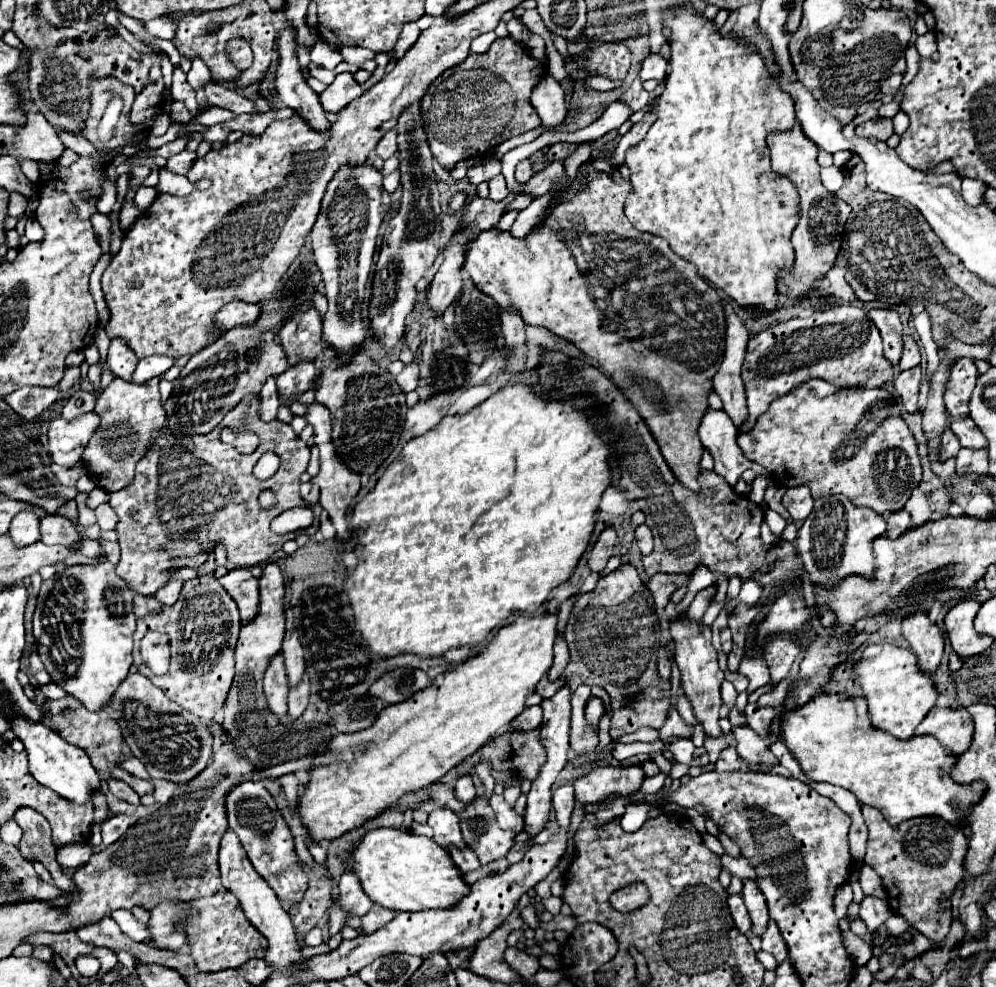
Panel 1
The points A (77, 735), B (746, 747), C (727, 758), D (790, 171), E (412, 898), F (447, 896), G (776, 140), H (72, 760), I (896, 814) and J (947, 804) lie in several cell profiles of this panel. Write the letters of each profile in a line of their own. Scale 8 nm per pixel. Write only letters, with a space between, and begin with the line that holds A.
A
B
C
D G
E F
H
I J

